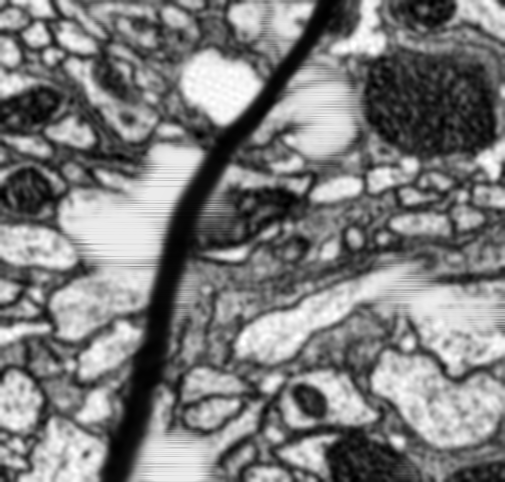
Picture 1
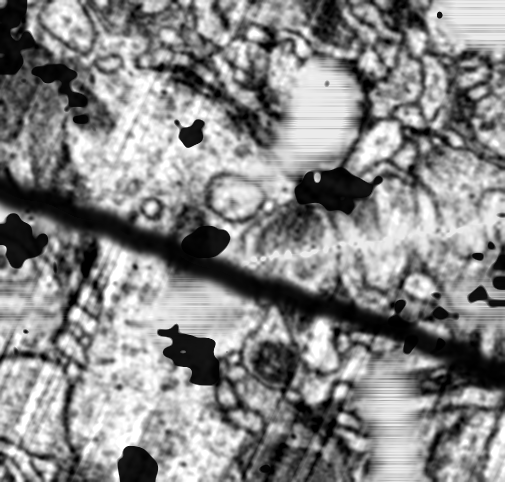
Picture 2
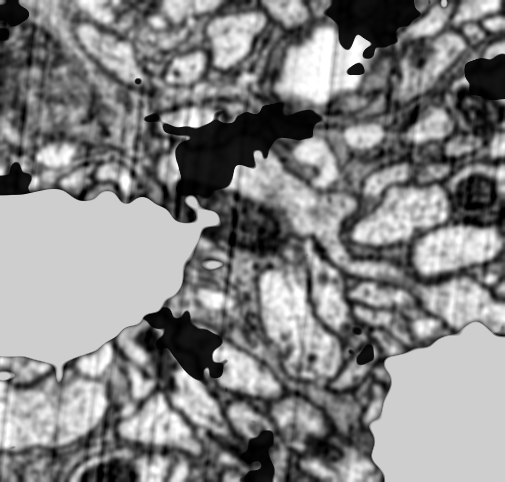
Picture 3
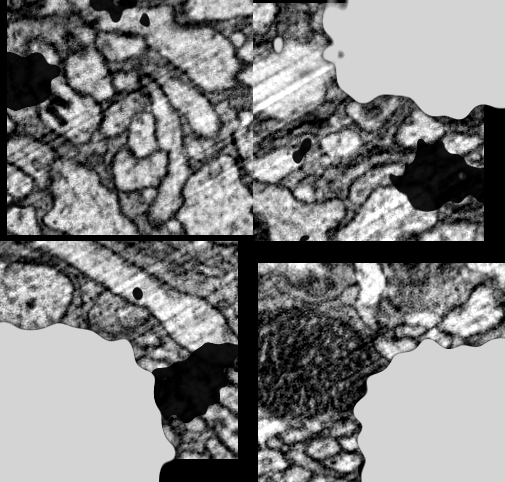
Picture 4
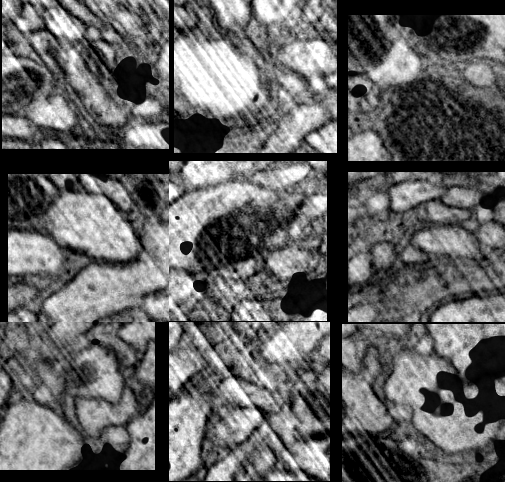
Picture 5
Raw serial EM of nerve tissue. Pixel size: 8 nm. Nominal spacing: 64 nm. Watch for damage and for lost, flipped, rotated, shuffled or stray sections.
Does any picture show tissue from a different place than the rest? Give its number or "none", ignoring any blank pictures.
2

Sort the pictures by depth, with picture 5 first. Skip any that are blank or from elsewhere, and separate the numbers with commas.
5, 1, 4, 3

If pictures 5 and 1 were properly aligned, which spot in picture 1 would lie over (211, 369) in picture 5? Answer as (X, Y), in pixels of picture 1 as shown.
(182, 356)

